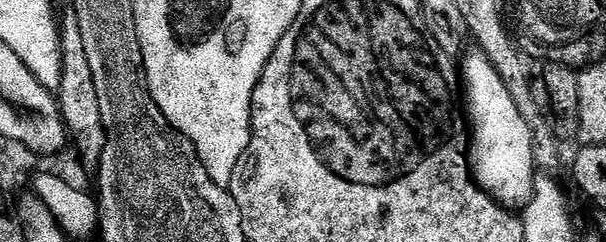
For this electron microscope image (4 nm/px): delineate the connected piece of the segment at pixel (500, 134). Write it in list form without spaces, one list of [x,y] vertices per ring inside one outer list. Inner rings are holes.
[[[476,53],[461,62],[461,82],[465,90],[467,86],[467,102],[471,105],[470,121],[473,123],[473,141],[469,146],[471,171],[475,182],[499,205],[525,208],[535,195],[535,140],[498,68],[485,53]]]

